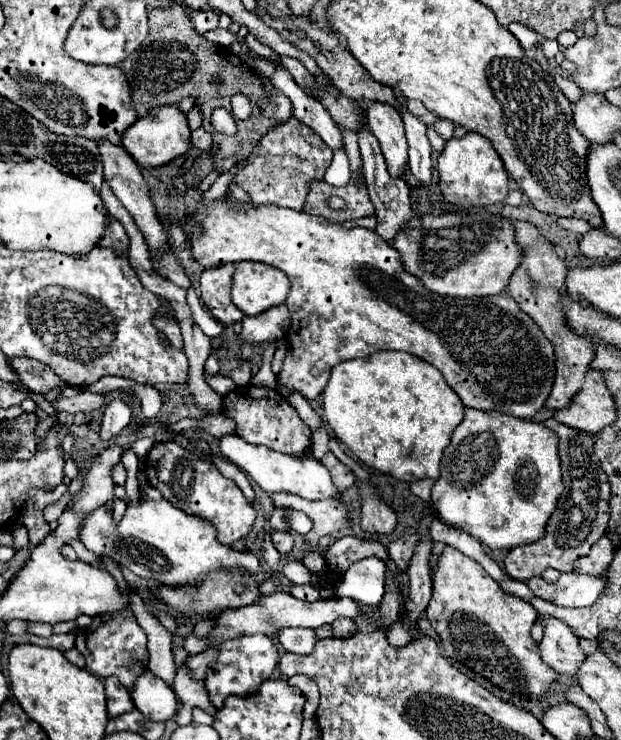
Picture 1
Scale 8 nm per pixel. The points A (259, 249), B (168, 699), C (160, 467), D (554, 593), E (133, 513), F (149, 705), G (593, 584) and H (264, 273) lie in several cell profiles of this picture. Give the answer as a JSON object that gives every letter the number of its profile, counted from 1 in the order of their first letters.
{"A":1,"B":2,"C":3,"D":4,"E":5,"F":2,"G":4,"H":6}

